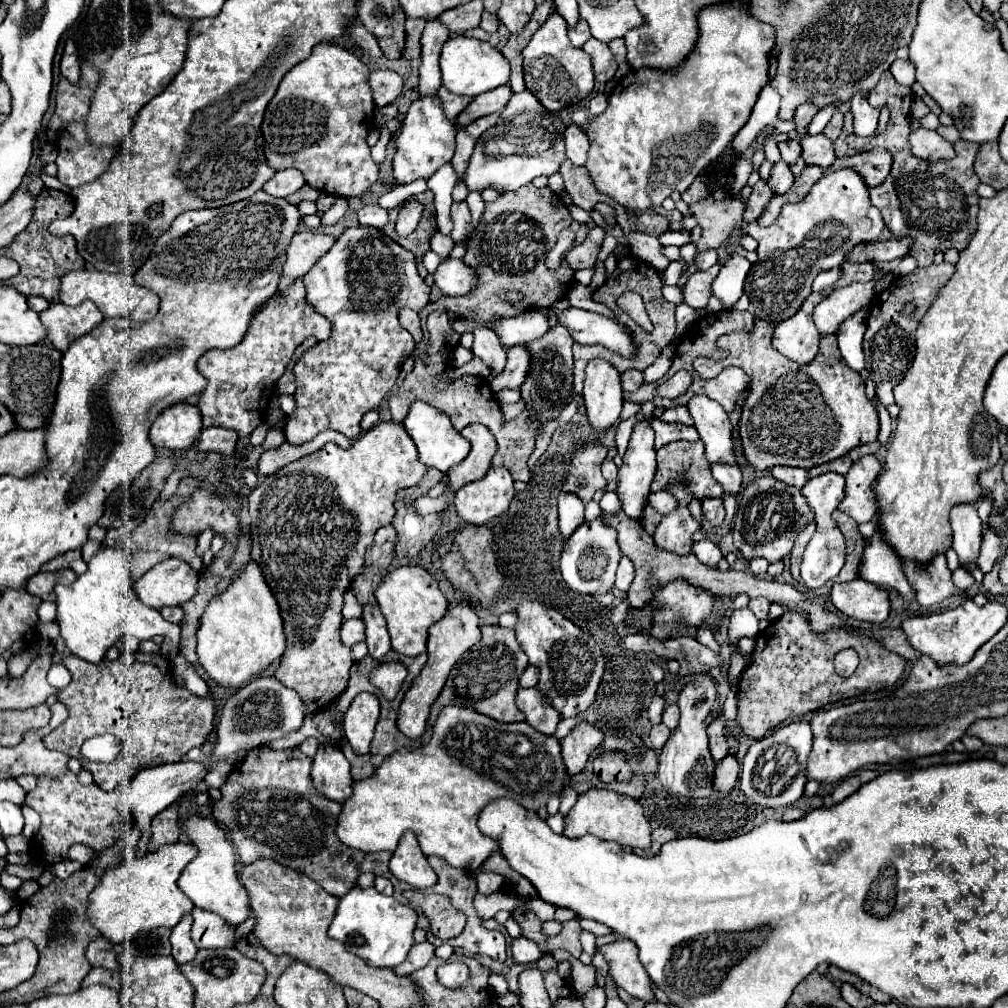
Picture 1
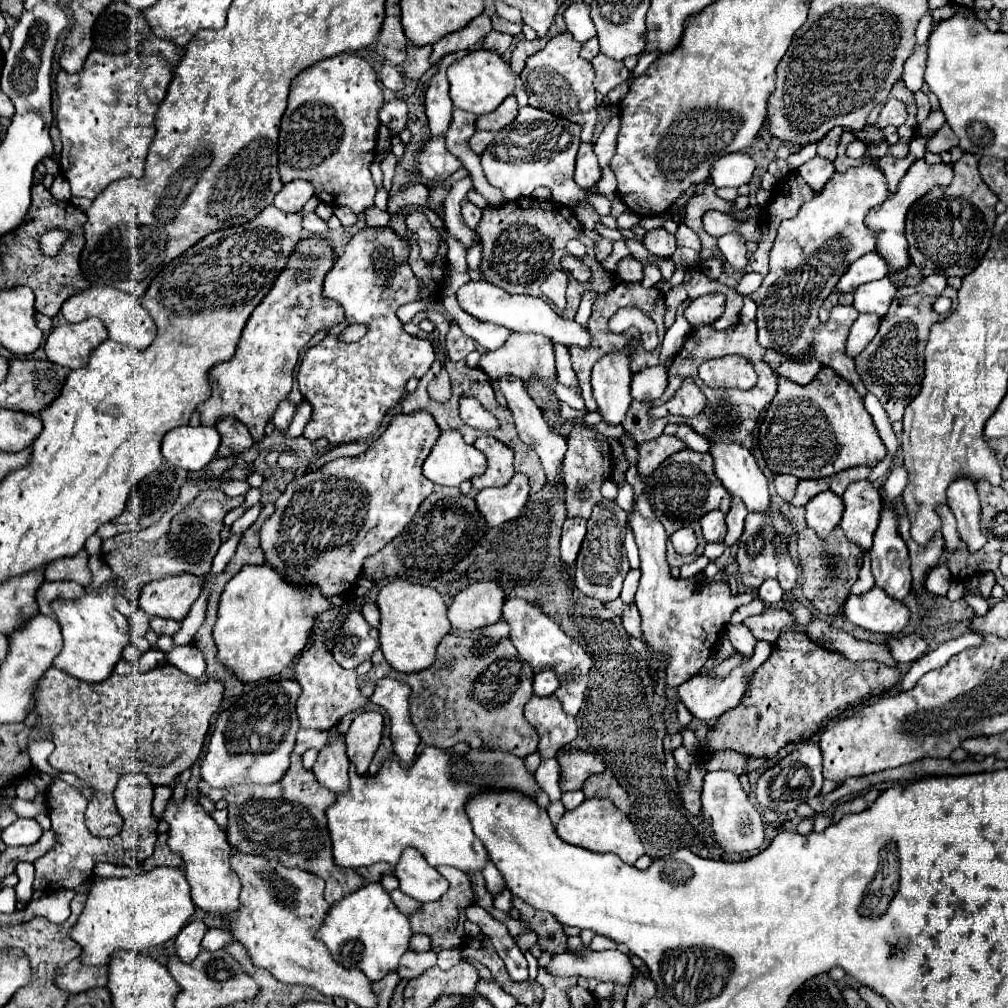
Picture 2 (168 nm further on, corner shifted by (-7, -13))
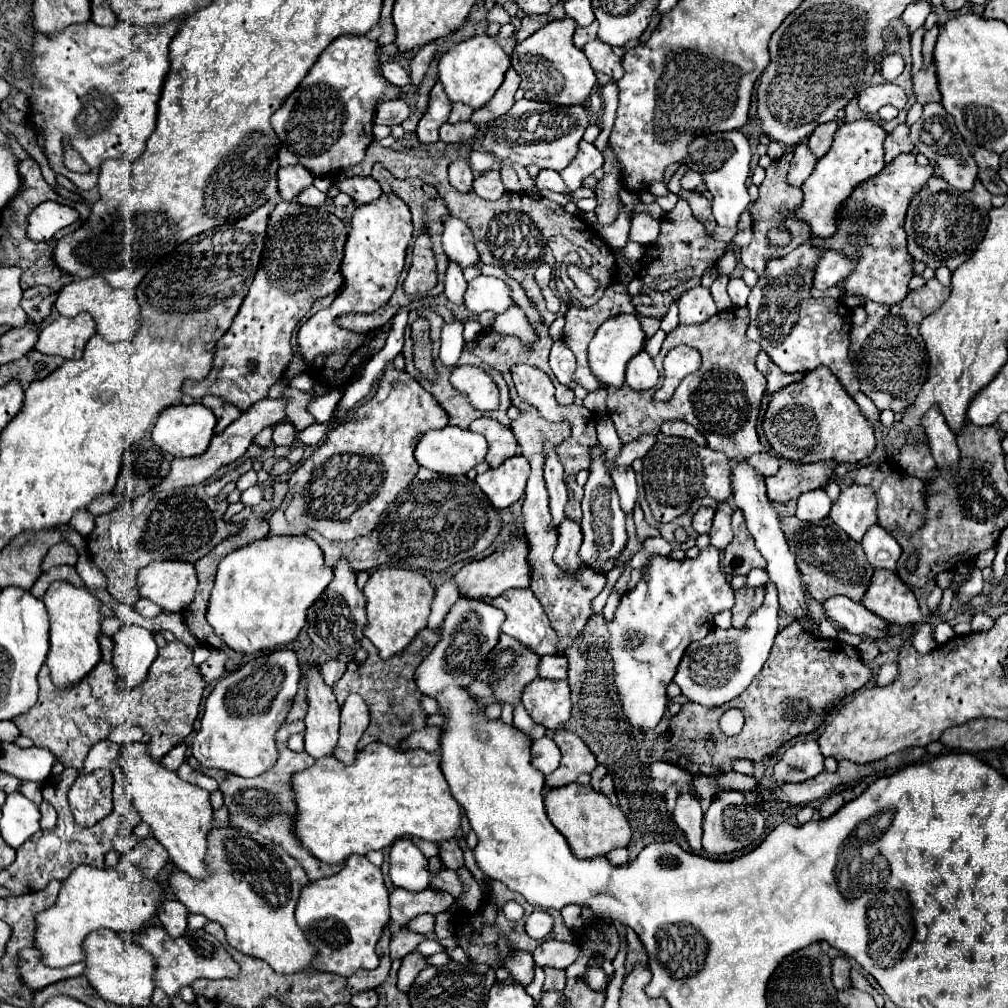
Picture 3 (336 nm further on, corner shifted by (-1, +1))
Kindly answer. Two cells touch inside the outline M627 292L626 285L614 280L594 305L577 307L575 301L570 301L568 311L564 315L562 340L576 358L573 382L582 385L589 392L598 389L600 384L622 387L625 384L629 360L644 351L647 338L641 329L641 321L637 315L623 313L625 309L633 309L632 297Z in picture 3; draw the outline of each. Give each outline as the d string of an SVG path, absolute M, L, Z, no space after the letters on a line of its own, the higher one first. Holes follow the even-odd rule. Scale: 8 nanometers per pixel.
M614 280L605 288L601 299L594 305L591 305L591 307L577 307L575 301L570 301L568 311L564 315L565 328L563 329L562 340L576 358L576 371L573 373L573 382L577 383L577 385L582 385L589 392L593 392L599 387L597 378L594 377L594 373L592 373L588 364L589 342L591 342L595 332L597 332L597 329L603 322L613 316L617 316L617 314L623 313L625 309L633 309L632 297L627 292L626 285Z
M621 313L603 322L588 346L588 364L594 377L597 378L598 384L614 388L622 387L625 384L629 360L644 351L646 340L646 335L641 329L641 321L637 315Z

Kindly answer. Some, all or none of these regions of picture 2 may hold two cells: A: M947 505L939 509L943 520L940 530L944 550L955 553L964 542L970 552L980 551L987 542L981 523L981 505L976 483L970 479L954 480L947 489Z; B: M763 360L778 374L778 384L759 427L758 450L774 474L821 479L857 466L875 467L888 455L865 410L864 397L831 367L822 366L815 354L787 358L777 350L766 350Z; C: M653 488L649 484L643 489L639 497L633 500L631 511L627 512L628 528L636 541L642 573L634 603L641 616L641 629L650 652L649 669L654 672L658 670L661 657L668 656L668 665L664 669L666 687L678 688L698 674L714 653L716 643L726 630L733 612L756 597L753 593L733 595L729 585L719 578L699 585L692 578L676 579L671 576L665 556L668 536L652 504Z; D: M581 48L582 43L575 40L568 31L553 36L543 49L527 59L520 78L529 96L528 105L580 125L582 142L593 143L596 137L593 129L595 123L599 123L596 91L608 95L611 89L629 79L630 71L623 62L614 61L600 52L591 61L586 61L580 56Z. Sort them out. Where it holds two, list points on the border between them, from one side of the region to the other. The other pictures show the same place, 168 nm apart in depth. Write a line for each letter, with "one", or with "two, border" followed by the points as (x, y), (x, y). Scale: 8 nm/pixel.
A: two, border (947, 505), (955, 519), (956, 532), (961, 541)
B: two, border (821, 365), (814, 377), (805, 385), (800, 385), (781, 374), (778, 375)
C: one
D: two, border (590, 61), (593, 69), (593, 85), (596, 90)

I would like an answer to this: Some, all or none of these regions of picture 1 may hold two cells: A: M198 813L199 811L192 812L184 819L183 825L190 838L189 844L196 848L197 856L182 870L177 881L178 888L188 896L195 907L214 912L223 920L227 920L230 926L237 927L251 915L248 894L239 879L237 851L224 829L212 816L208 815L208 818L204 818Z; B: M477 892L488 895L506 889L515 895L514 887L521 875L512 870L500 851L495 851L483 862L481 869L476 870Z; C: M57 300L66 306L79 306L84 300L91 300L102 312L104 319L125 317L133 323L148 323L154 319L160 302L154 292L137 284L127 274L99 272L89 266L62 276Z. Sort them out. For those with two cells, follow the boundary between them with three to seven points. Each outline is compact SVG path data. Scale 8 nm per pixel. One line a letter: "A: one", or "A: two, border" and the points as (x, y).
A: one
B: two, border (480, 869), (497, 872), (504, 879), (505, 887)
C: one

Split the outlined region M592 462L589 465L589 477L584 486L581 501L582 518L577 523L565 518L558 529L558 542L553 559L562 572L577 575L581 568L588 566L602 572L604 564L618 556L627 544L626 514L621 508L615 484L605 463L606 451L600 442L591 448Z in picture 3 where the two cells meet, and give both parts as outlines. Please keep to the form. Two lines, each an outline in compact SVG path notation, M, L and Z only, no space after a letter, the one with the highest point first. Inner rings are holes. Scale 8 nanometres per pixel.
M600 442L591 448L592 462L589 465L589 477L584 486L584 495L581 501L582 544L579 550L581 560L590 569L602 572L604 564L618 556L627 544L626 514L621 508L615 484L605 463L606 451Z
M565 518L558 529L558 542L553 559L562 572L577 575L586 563L581 560L579 550L582 544L580 523Z

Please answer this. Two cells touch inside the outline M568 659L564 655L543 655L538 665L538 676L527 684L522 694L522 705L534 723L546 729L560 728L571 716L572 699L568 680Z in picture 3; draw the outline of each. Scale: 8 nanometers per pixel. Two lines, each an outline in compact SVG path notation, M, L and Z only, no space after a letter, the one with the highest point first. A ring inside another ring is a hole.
M543 655L538 665L538 677L548 680L568 679L568 659L564 655Z
M535 677L522 694L522 705L534 723L546 729L560 728L571 716L572 699L569 680Z

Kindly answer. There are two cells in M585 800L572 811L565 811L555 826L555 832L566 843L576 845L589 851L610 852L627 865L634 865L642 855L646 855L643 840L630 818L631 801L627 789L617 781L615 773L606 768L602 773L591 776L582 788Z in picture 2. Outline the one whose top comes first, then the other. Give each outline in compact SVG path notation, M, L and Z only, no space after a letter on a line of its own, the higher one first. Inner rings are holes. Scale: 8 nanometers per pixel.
M606 768L602 773L591 776L582 788L584 797L610 799L622 813L630 816L631 801L627 789L617 781L615 773Z
M585 798L579 807L565 811L555 826L555 832L566 843L576 845L589 851L610 852L627 865L634 865L642 855L646 855L643 840L635 828L630 816L622 813L610 799Z

